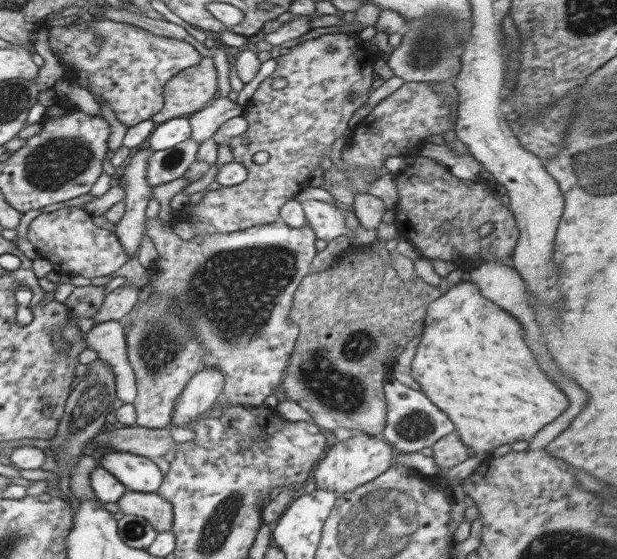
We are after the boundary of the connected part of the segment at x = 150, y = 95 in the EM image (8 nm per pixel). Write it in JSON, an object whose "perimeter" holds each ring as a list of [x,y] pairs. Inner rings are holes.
{"perimeter":[[[106,17],[103,20],[95,19],[81,24],[53,26],[48,28],[48,31],[51,51],[60,53],[63,60],[71,65],[71,70],[75,70],[76,78],[71,80],[89,90],[95,99],[99,98],[99,102],[108,104],[117,119],[127,127],[136,126],[160,112],[163,107],[166,83],[185,68],[195,67],[202,58],[200,52],[188,42],[159,36],[128,22],[116,22]],[[96,37],[104,38],[100,45],[95,44]]]}

